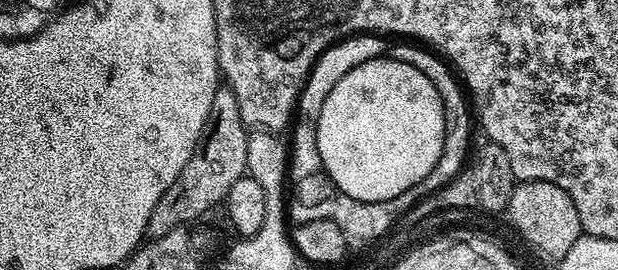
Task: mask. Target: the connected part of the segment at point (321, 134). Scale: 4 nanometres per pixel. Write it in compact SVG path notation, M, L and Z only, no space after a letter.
M391 58L369 60L355 66L322 103L322 112L316 121L318 154L327 179L341 192L362 202L382 202L398 198L415 184L420 184L438 162L444 149L442 98L430 82L429 73L415 68L409 61Z

